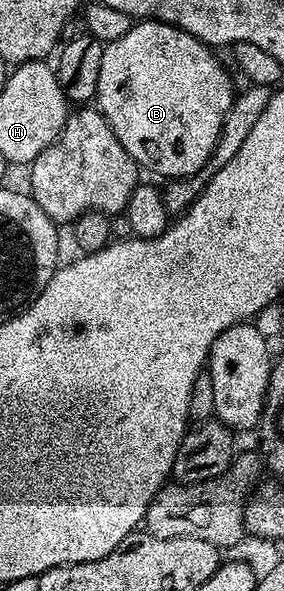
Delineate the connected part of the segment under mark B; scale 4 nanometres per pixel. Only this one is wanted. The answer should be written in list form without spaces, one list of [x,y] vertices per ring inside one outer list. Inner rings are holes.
[[[151,19],[137,20],[122,39],[104,45],[94,105],[141,170],[149,169],[163,179],[183,179],[197,176],[207,166],[234,96],[223,63],[212,53],[215,52],[194,35]]]

